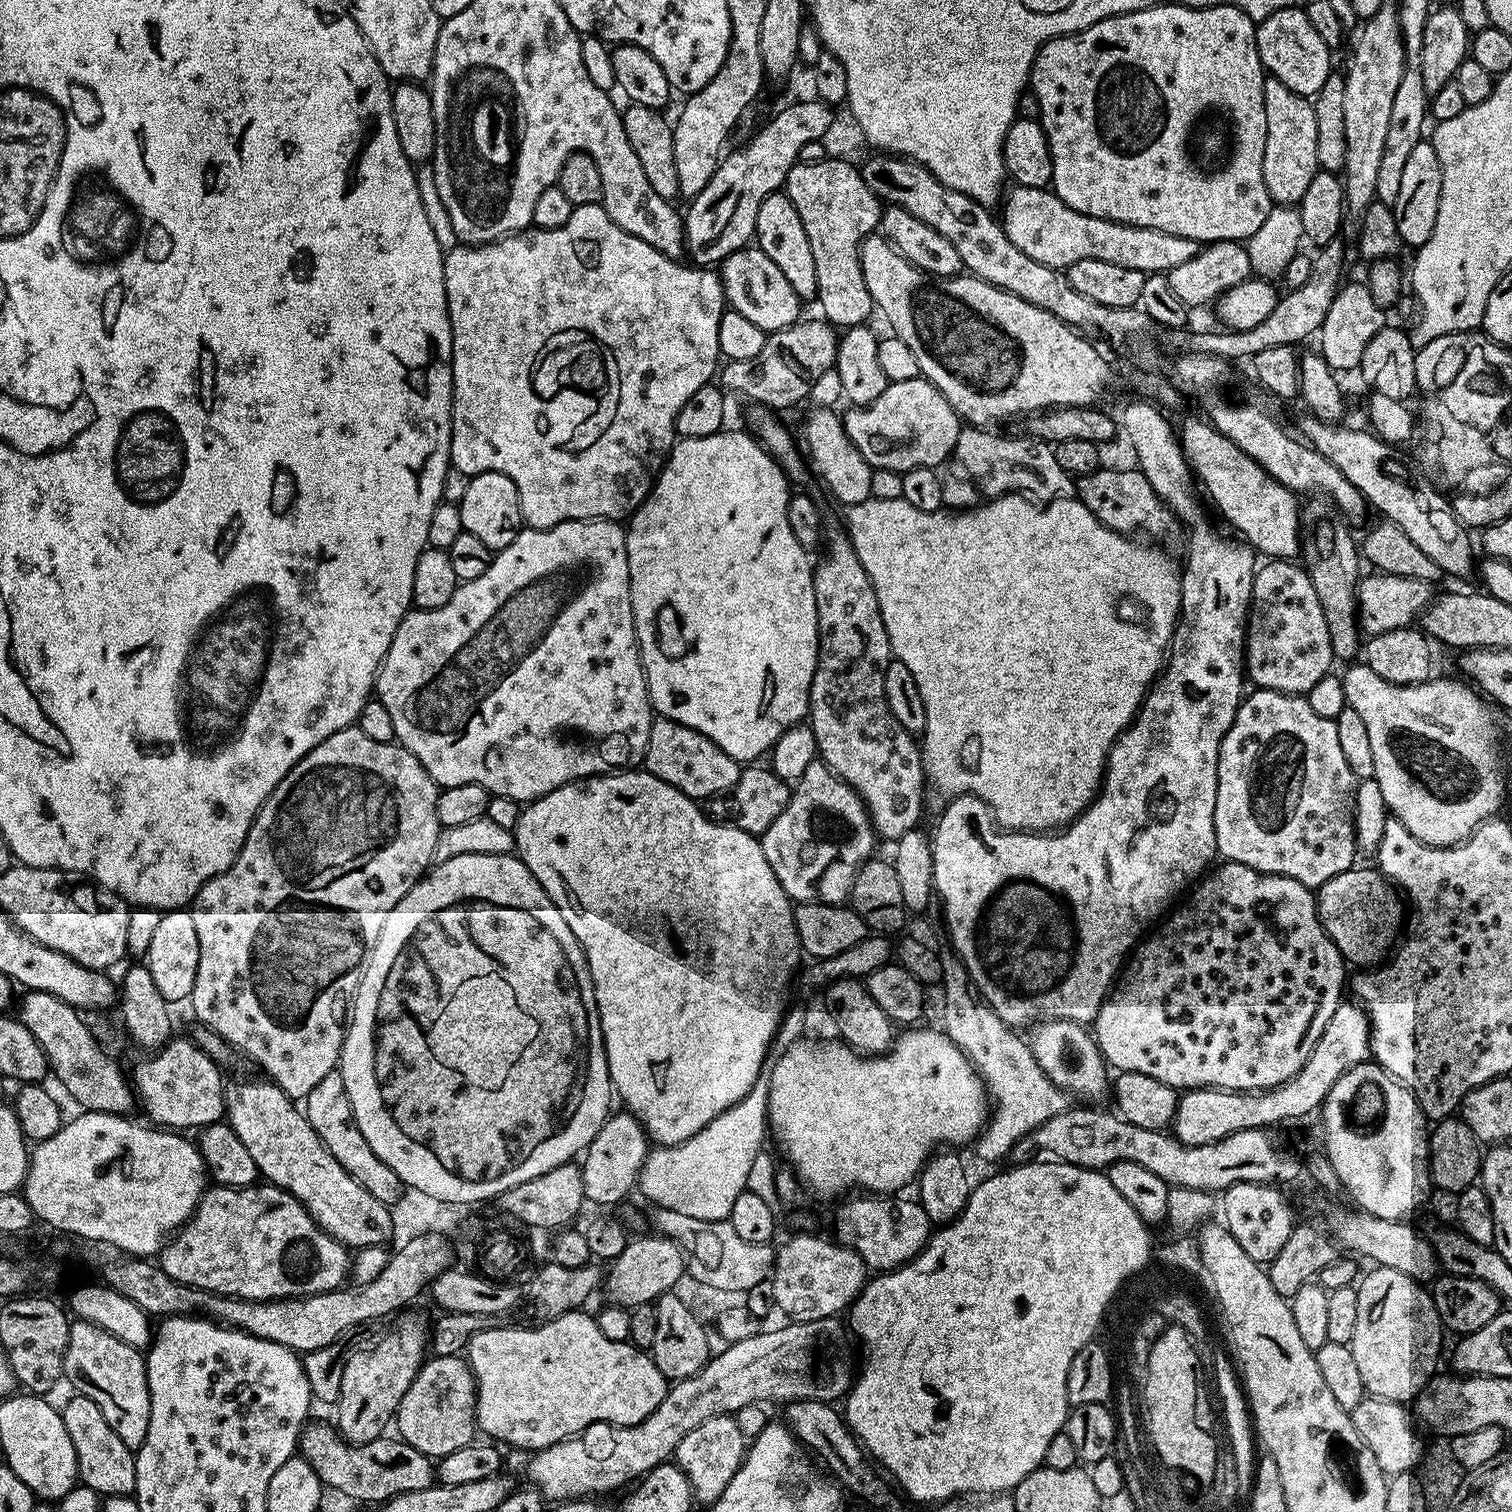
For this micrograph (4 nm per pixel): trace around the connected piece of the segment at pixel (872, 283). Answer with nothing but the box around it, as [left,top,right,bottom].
[860,234,1112,426]

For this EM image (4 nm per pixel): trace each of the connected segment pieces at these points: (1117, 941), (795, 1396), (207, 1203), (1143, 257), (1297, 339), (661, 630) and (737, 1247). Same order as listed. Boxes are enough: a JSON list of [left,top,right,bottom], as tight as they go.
[[930,403,1258,1030],[527,1316,854,1501],[158,1182,350,1300],[1002,188,1202,274],[1163,235,1348,362],[624,430,820,762],[650,1207,776,1294]]

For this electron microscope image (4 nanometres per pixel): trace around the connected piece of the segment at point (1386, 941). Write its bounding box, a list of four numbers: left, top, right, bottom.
[1316,866,1406,966]

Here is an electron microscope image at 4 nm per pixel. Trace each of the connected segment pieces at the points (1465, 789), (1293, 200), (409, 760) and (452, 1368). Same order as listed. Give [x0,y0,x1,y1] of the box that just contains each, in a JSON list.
[[1342,662,1504,848],[1262,75,1318,205],[190,726,441,1101],[394,1356,477,1458]]

